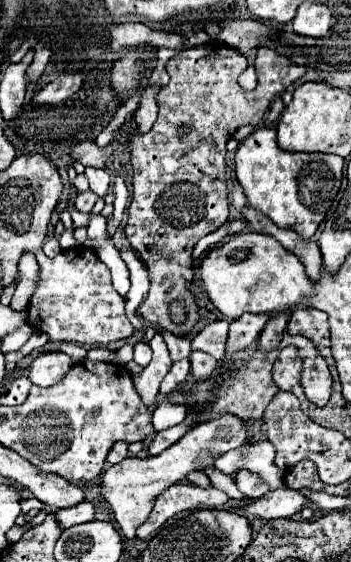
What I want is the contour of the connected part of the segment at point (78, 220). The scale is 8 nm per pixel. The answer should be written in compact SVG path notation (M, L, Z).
M71 186L71 194L69 194L67 210L69 210L71 218L73 218L75 228L77 228L77 226L87 226L87 224L89 224L89 216L87 216L87 214L79 214L79 212L77 212L77 208L75 208L75 194L77 194L77 190L75 190L75 186Z

